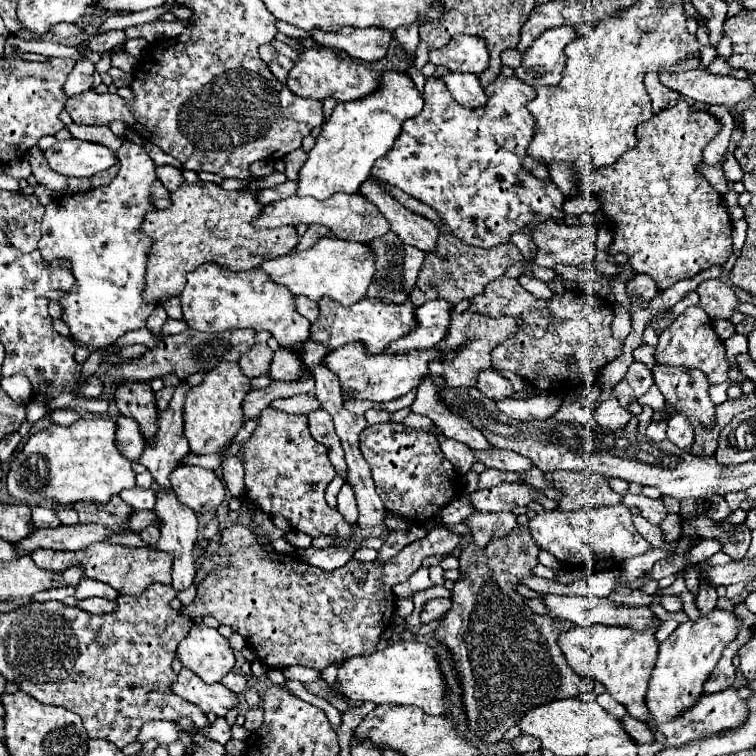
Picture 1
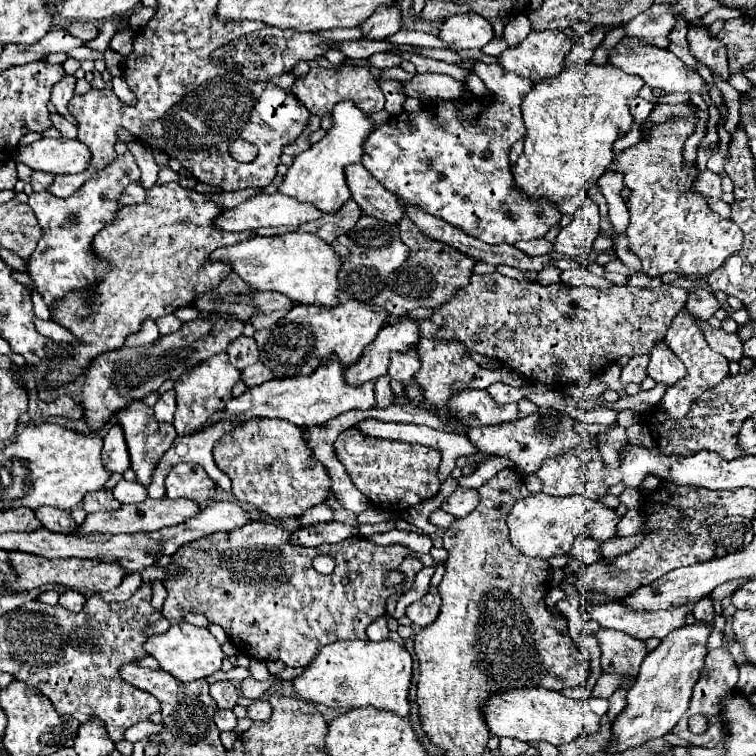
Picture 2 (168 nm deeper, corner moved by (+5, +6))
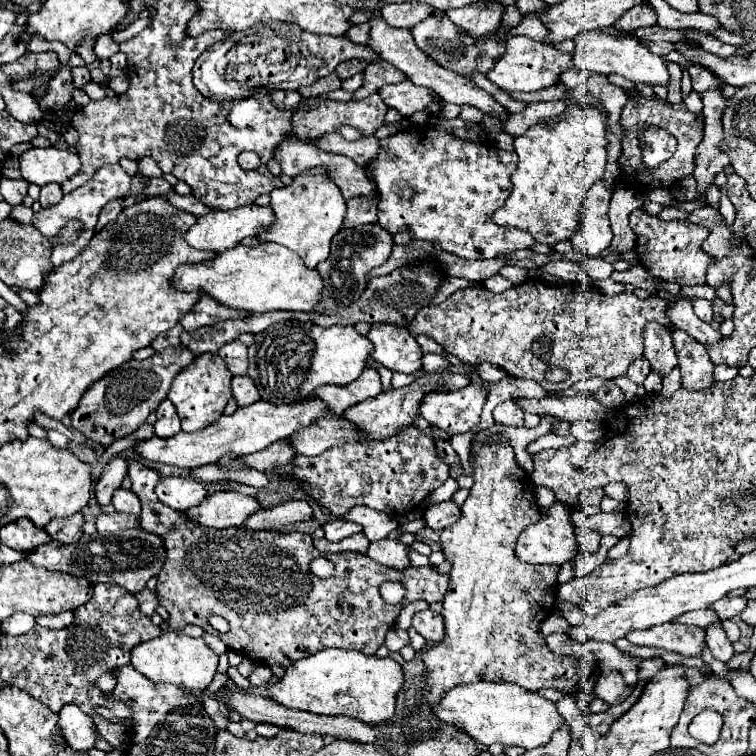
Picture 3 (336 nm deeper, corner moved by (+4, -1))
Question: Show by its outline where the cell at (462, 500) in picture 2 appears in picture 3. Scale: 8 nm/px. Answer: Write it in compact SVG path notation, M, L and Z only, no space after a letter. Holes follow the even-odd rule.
M450 500L430 506L424 514L424 522L430 530L444 530L446 526L454 524L458 518L460 518L460 506L456 506Z

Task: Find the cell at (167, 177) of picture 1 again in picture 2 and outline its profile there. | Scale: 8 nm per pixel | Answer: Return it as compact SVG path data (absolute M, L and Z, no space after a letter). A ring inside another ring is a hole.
M131 141L129 151L135 155L137 165L141 169L141 183L145 189L151 189L157 185L157 177L159 177L159 165L151 153L151 149L139 141Z

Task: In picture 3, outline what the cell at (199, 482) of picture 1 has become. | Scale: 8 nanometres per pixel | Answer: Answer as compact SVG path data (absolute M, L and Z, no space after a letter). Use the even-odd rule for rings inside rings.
M162 478L156 484L156 496L162 504L174 508L174 510L188 510L196 504L200 504L206 498L206 486L194 478Z

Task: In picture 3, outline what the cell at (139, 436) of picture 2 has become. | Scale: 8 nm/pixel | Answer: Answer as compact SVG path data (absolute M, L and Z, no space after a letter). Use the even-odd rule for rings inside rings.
M132 460L128 468L128 476L132 480L132 492L142 502L142 514L138 518L140 526L146 532L152 532L164 540L166 560L162 570L156 574L158 584L158 600L168 610L170 630L184 630L188 624L196 624L204 628L204 632L214 634L214 628L208 626L210 614L220 614L230 622L228 634L218 634L218 638L234 652L266 664L276 678L284 676L286 668L292 666L296 660L316 654L324 648L346 648L346 650L360 650L362 654L374 654L388 634L394 628L398 612L416 600L426 602L442 602L444 594L450 584L448 574L436 572L432 566L424 568L406 568L394 570L370 560L366 554L358 552L338 552L338 554L322 554L314 548L312 536L302 532L272 532L272 530L252 530L252 528L204 528L194 524L184 516L184 512L172 510L156 500L154 488L160 480L156 470L146 468L140 460ZM312 558L328 558L334 562L334 576L332 578L318 578L310 572ZM384 582L400 582L406 588L406 596L398 604L388 604L380 596L380 586Z

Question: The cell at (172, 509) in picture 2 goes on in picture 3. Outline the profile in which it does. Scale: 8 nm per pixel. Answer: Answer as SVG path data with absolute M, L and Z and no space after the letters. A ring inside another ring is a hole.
M214 492L202 500L196 508L188 510L190 520L208 528L242 526L252 512L260 508L260 502L242 492Z

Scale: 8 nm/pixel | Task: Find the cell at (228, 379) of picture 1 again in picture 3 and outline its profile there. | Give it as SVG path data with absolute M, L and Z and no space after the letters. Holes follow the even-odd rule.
M200 354L192 364L180 370L180 374L174 378L170 390L168 390L168 400L174 404L180 420L182 420L182 430L184 432L196 432L218 420L224 412L224 406L232 398L230 394L230 380L232 374L228 372L224 360L220 360L218 354Z

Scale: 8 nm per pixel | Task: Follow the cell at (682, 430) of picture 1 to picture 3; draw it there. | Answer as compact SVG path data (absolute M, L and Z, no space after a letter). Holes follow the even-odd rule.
M672 330L672 338L682 372L682 386L686 390L702 390L714 384L714 364L706 348L682 330Z

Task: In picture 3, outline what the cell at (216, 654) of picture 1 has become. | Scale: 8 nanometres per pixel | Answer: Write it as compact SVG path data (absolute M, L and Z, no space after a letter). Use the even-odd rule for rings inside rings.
M164 628L164 632L158 638L152 638L132 648L130 656L132 666L140 670L146 678L154 682L168 682L174 686L186 686L196 690L208 688L218 668L218 656L204 644L202 638L190 638L182 630L168 630L168 628Z

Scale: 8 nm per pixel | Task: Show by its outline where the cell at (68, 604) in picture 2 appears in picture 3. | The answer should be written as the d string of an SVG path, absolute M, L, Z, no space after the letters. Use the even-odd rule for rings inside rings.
M62 612L62 614L50 614L50 616L36 618L36 622L40 626L46 626L46 628L66 628L72 620L74 620L72 612Z

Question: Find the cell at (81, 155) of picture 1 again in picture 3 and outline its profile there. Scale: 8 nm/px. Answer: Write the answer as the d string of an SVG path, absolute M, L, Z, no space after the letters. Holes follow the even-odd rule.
M30 148L20 156L20 174L26 182L44 186L50 182L62 184L80 170L78 154L56 148Z

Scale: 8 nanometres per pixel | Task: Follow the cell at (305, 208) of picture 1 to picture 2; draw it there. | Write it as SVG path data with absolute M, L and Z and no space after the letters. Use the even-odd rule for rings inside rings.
M259 193L247 201L243 201L243 205L233 207L233 209L225 209L221 213L223 217L215 219L215 225L219 225L223 231L247 231L247 229L259 229L259 227L279 227L279 225L301 225L305 221L313 221L313 219L321 219L325 213L315 209L311 203L303 203L303 201L295 201L293 197L287 197L283 193Z

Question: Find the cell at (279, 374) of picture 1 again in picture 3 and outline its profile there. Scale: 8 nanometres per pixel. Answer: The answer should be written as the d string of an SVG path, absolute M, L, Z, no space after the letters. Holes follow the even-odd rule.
M236 376L236 378L232 378L232 396L238 402L238 406L254 404L260 398L254 382L248 380L248 376Z

